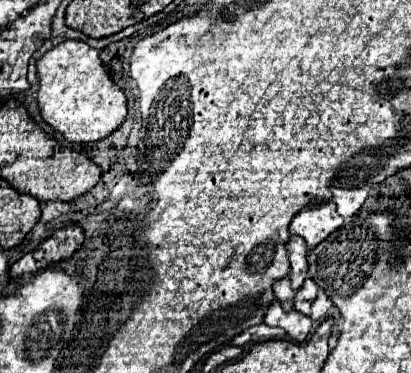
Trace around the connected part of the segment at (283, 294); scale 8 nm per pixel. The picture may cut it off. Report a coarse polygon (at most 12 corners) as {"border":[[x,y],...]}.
{"border":[[288,276],[276,280],[274,296],[292,310],[294,290]]}

